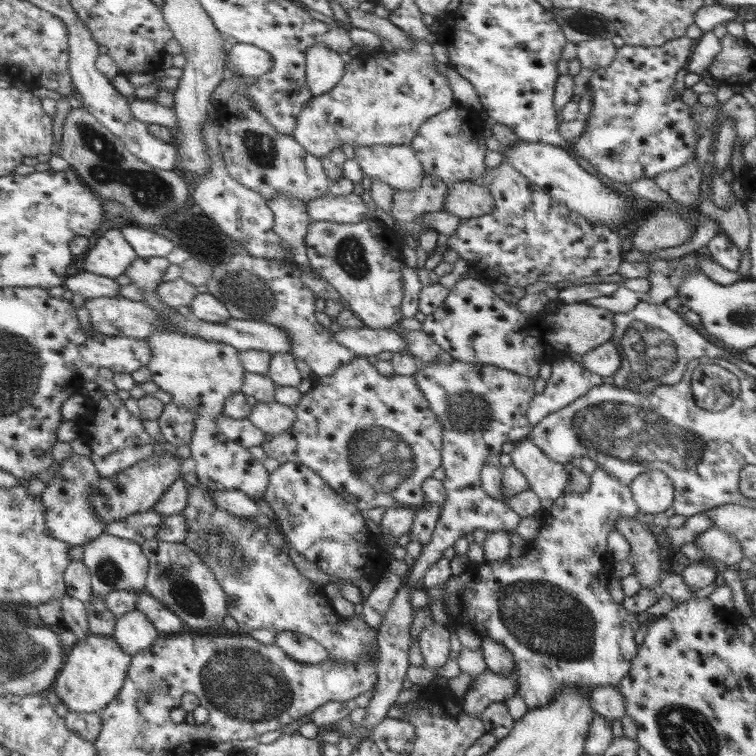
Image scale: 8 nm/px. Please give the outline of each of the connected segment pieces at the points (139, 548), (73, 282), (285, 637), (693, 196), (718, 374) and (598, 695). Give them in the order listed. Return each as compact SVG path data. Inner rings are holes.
M104 533L97 540L84 546L84 562L92 575L93 590L96 595L107 597L116 590L145 591L151 572L151 558L140 543Z
M87 269L68 278L65 286L74 291L75 294L81 294L88 299L118 298L120 297L120 288L122 288L122 285L118 284L118 280L115 278L102 276Z
M284 631L276 633L278 643L292 658L300 662L320 664L332 659L330 651L314 638L301 632Z
M696 152L684 166L678 170L668 170L657 174L652 180L675 202L684 207L699 206L700 184L702 181Z
M702 363L692 373L691 391L700 408L720 412L731 405L741 390L733 372L714 363Z
M593 686L590 690L590 704L596 715L606 720L620 720L625 714L625 702L617 686Z

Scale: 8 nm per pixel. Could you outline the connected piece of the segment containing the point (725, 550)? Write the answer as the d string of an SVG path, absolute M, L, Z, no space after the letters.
M716 526L698 535L696 544L703 552L700 562L708 562L716 567L737 567L742 562L743 552L740 543L730 534L718 530Z

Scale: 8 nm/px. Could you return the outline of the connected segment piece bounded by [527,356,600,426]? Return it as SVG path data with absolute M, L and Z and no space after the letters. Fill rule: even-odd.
M562 356L560 360L552 362L551 368L551 376L545 383L544 390L533 396L527 410L527 419L532 426L600 384L599 374L586 370L569 356Z

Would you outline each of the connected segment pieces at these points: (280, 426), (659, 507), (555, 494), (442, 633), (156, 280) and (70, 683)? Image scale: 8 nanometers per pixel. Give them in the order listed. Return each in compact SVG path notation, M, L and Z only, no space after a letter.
M274 401L271 403L258 402L249 416L252 422L256 423L268 436L284 434L288 429L295 426L299 415L294 412L294 407Z
M648 470L640 474L631 484L632 498L639 512L658 515L671 508L675 499L674 484L664 472Z
M528 438L514 443L514 450L509 455L512 465L528 480L530 491L540 499L541 509L552 508L553 503L563 496L570 480L568 466L548 458Z
M434 623L429 625L423 633L417 649L425 654L427 665L437 669L446 666L452 654L452 630L442 625Z
M166 257L138 258L138 261L127 270L132 284L144 289L144 301L150 303L166 317L174 317L176 308L170 306L159 295L160 285L164 284L164 276L170 268L170 260Z
M91 632L86 640L80 641L67 654L65 667L60 673L55 692L61 702L74 712L99 713L107 709L122 692L131 673L133 661L133 655L124 650L122 643L115 637L100 636Z

